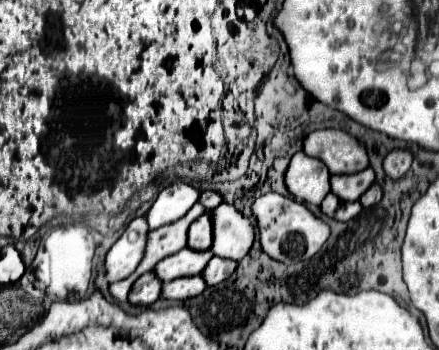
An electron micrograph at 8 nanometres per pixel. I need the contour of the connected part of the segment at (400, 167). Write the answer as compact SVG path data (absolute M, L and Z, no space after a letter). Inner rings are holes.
M391 150L385 156L383 168L385 168L387 176L397 180L397 178L401 178L411 168L411 162L413 162L413 154L409 150Z

